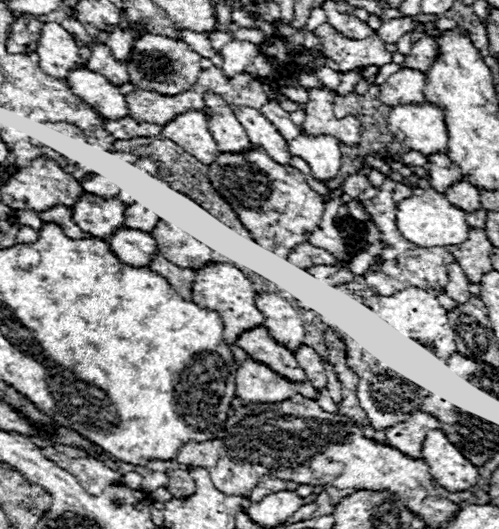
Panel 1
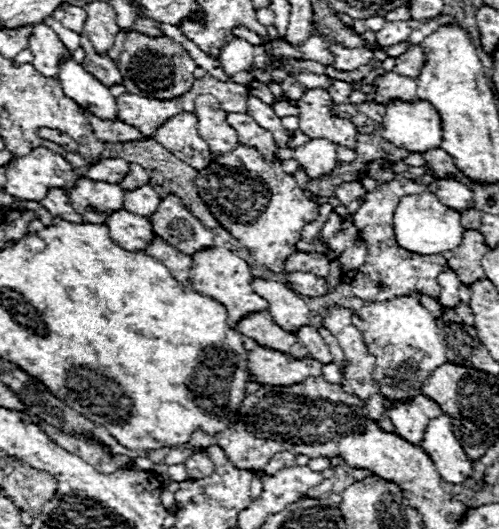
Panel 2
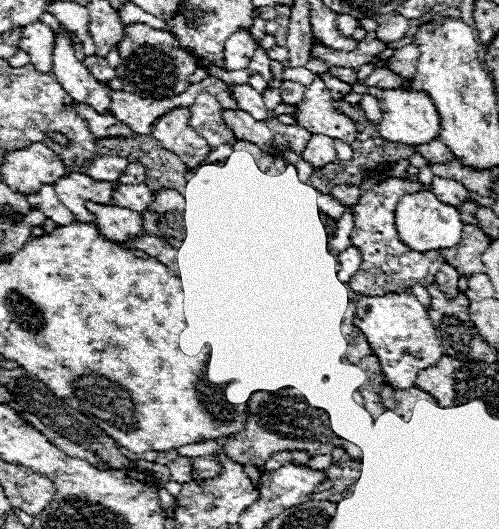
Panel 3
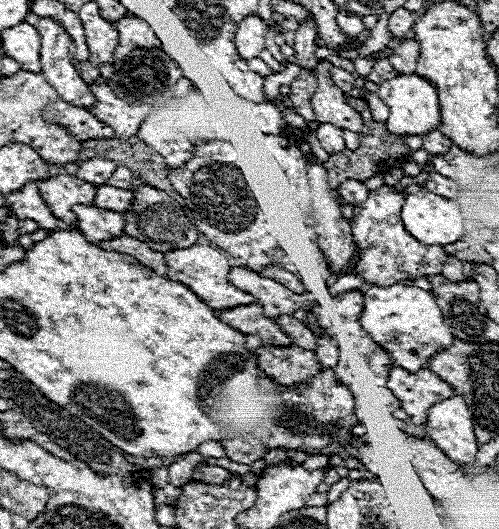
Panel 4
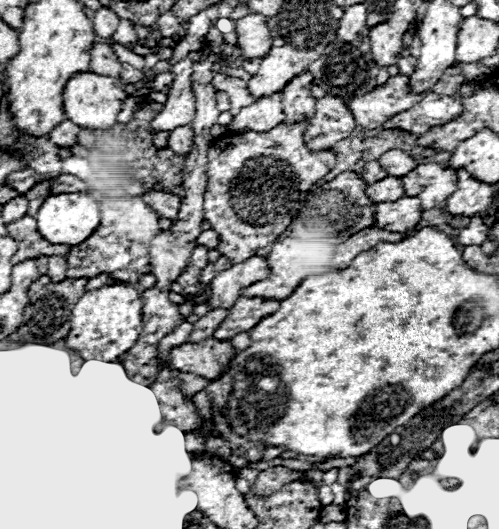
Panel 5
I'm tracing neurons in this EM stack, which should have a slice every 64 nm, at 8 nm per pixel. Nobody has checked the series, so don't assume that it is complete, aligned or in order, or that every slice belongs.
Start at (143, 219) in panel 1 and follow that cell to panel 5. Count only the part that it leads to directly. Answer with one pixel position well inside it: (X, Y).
(390, 188)

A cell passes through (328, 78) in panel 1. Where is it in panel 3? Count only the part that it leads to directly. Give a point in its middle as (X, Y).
(302, 75)

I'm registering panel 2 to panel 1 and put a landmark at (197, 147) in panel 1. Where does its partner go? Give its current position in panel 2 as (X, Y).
(191, 158)

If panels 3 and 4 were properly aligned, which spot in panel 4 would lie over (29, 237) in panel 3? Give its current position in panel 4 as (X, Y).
(20, 242)

